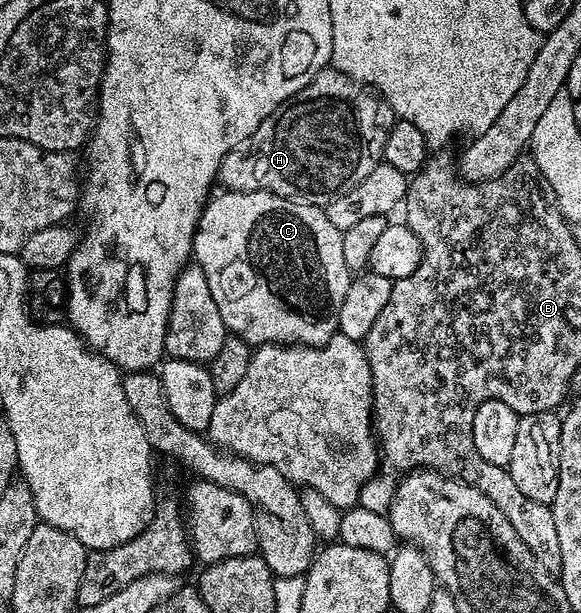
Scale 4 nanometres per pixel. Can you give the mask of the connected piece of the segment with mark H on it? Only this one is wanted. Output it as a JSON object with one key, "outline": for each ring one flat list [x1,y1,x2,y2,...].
{"outline":[[325,69,313,76,313,80,309,80,301,92,285,99,272,114,265,116,257,132,250,134,238,148,230,150,219,169,218,185,224,191,264,190,282,198,326,207,329,200,361,184,361,180,365,180,365,176,369,176,369,172,379,165,385,148,385,136,389,136,389,128,393,128,396,120,394,110,378,93,337,69]]}

